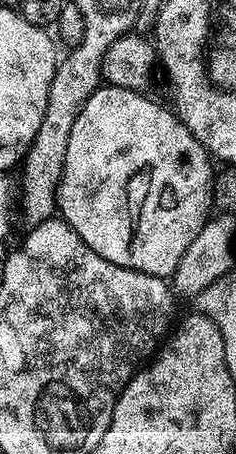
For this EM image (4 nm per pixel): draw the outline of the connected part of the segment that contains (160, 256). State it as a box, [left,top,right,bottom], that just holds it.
[55,85,212,277]

